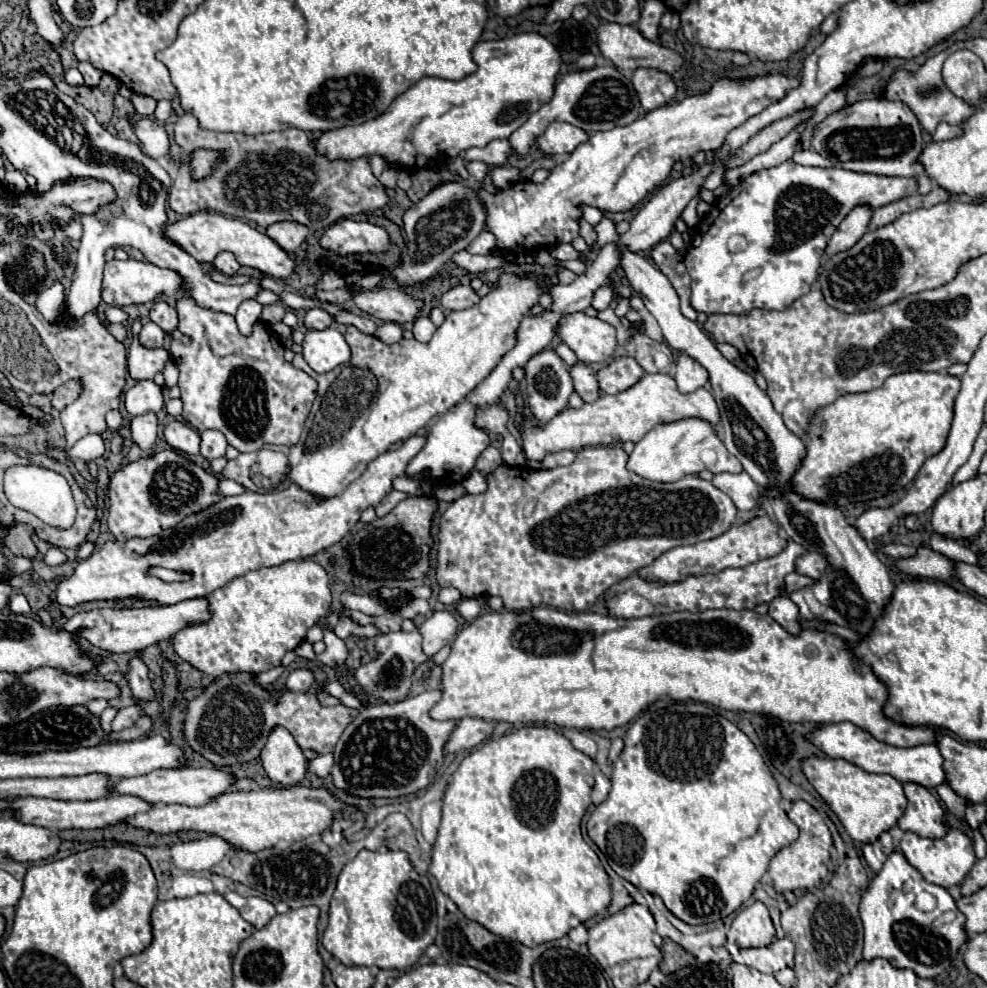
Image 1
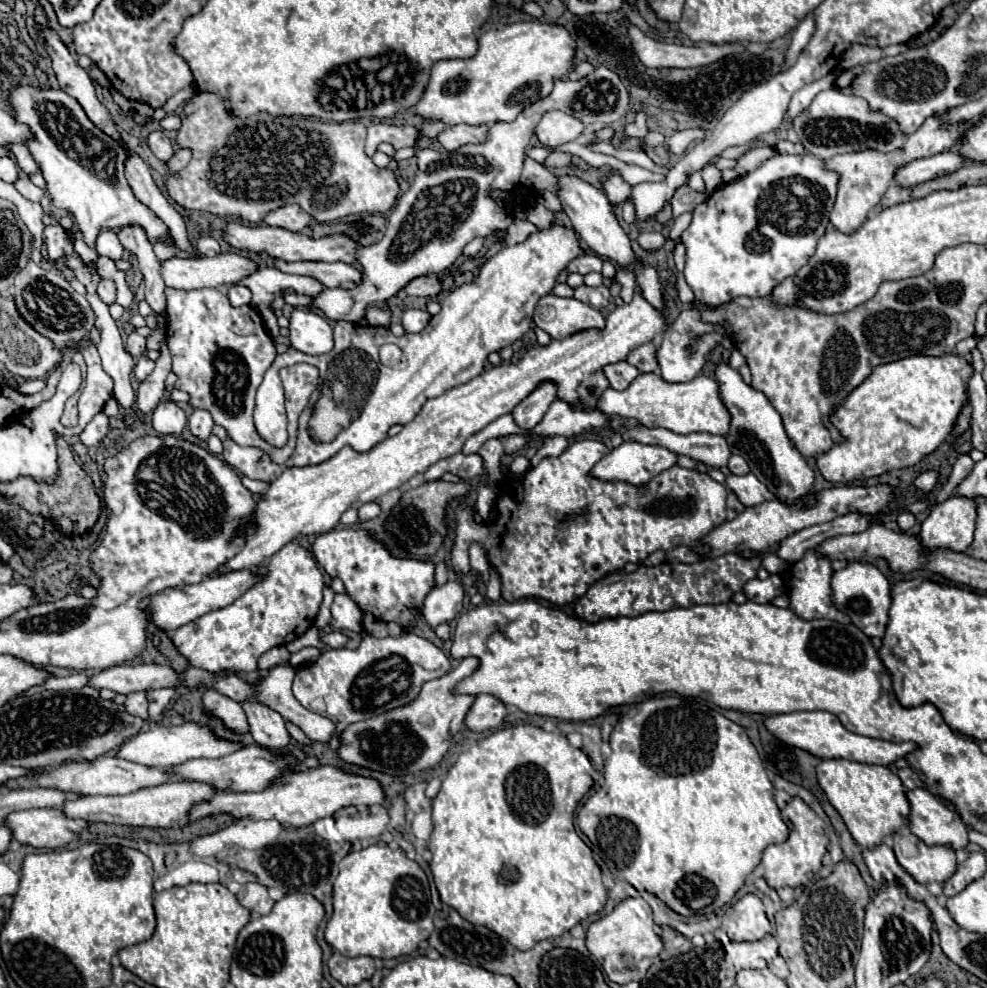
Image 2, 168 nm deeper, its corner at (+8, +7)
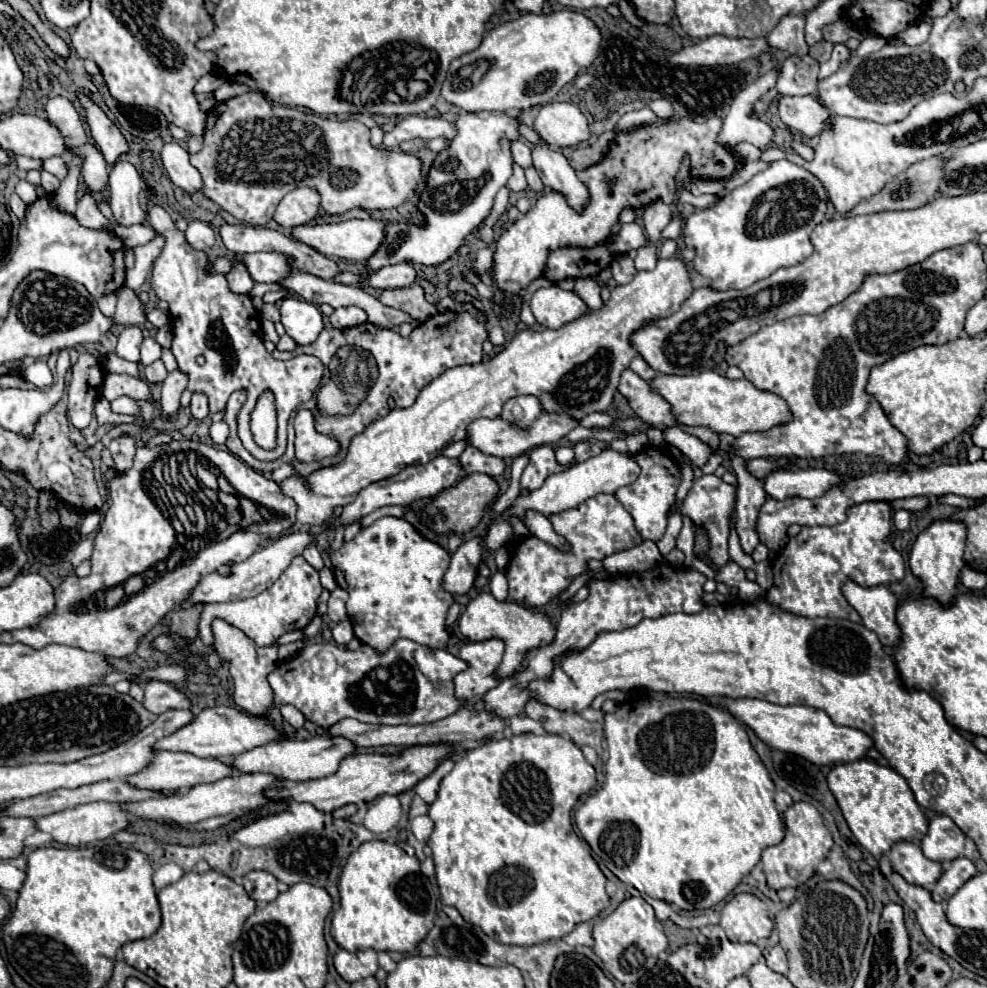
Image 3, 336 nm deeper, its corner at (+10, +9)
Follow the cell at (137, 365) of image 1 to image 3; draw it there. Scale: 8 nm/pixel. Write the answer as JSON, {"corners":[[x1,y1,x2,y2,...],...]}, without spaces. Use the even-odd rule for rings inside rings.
{"corners":[[129,325,119,335,119,343,115,353,127,361,139,361,139,347,143,343,143,331,137,325]]}

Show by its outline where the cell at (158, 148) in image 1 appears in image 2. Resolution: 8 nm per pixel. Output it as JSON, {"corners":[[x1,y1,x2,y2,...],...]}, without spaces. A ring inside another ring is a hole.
{"corners":[[155,131,147,137,147,145,151,147,151,151,155,153,157,159,161,161,169,161,173,157,173,147,171,147,171,141,161,133,161,131]]}

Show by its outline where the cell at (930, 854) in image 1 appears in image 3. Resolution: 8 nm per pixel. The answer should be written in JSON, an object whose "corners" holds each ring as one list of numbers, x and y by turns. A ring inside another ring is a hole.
{"corners":[[897,841,891,847,891,863,895,871,907,881,927,889,933,889,937,879,943,873,939,861,931,861,923,855,921,847,915,841]]}

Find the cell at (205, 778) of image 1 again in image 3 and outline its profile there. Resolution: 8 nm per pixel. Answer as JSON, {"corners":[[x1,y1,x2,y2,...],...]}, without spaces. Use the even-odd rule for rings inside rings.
{"corners":[[319,735,305,741,279,739,279,741,269,741,261,747,249,749,241,755,235,755,229,767,241,773,267,773,267,775,273,775,277,781,309,781,309,779,319,779,319,777,327,777,335,773,341,759,351,755,353,751,355,747,351,747,347,739,335,739,329,735]]}

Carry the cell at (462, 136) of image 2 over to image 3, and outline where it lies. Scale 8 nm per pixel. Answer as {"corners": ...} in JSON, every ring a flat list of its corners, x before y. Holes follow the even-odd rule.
{"corners":[[407,115,399,121,399,125,391,133,385,133,383,145,387,149,397,149,403,141,409,141,409,139,415,139,415,137,419,137,423,141,429,141,429,139,435,139,435,137,445,137,445,139,453,141,455,133,457,133,455,123,451,123,447,119]]}

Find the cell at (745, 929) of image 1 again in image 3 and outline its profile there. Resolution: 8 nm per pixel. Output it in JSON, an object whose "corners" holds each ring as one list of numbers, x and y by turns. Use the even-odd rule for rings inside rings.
{"corners":[[749,893,735,895,721,911,719,923,731,941,757,943,771,935,773,921,767,915,767,907,761,899]]}

